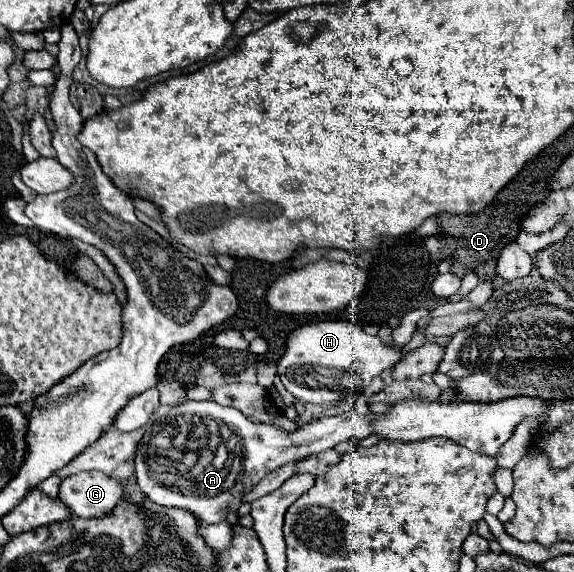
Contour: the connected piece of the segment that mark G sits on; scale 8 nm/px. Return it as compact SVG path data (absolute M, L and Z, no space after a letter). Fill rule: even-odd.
M80 472L60 484L60 500L70 506L74 516L102 518L124 500L122 482L102 472Z

